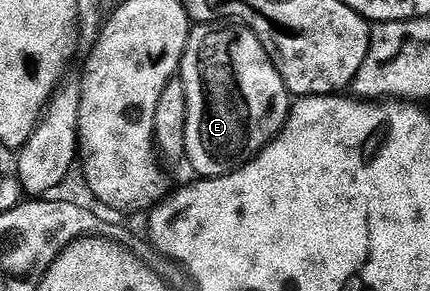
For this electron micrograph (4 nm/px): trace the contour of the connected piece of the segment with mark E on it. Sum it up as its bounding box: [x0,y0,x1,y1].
[179,24,291,179]

